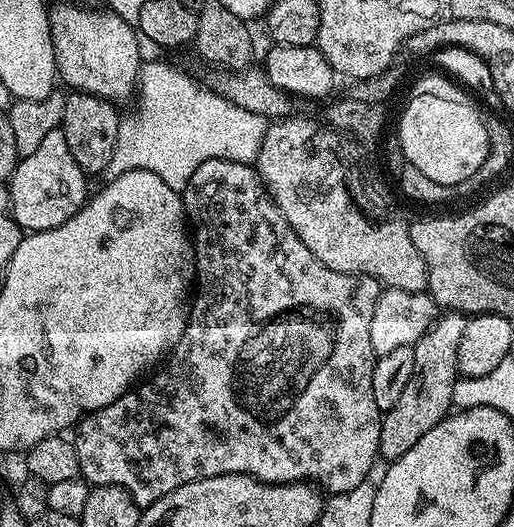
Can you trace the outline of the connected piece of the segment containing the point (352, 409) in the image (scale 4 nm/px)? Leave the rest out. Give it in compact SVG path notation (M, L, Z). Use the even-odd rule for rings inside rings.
M228 159L205 161L205 165L198 167L193 177L189 177L186 187L181 192L181 198L181 206L187 217L190 234L193 236L197 280L193 298L189 303L187 328L175 350L170 352L171 364L164 371L156 370L148 383L140 382L134 389L127 390L117 401L92 411L90 415L85 415L79 420L79 436L74 436L73 442L80 476L88 484L96 487L125 489L140 508L148 507L153 501L165 497L165 493L173 493L173 489L181 485L189 485L189 481L197 481L201 477L217 477L225 473L251 475L266 483L310 481L324 492L329 491L332 496L345 494L368 482L367 474L379 459L381 425L384 417L384 412L377 409L377 401L373 401L373 369L377 356L373 349L373 341L369 341L369 325L373 325L373 309L377 305L381 290L379 280L368 275L337 273L321 265L321 261L317 261L317 257L313 257L313 253L305 249L301 237L297 237L289 221L285 221L281 209L277 209L263 182L259 180L259 172L254 166L234 163Z

